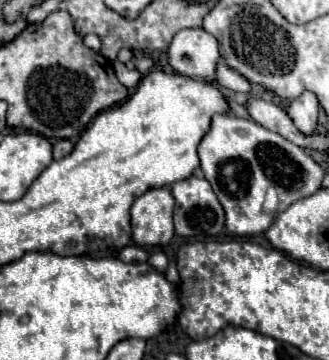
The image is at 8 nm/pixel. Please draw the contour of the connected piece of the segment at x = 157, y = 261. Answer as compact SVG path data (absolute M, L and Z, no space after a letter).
M158 250L158 252L152 252L152 254L150 254L148 264L150 264L152 268L156 268L158 272L164 272L166 266L168 266L168 258L166 258L166 254L164 254L162 250Z

